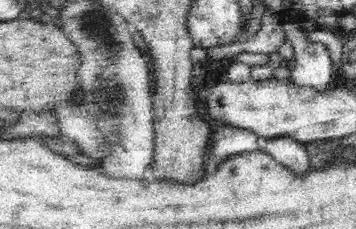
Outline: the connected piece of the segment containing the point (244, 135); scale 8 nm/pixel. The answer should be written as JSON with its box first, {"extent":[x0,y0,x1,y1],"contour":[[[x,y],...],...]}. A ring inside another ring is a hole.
{"extent":[207,127,257,169],"contour":[[[219,127],[210,134],[207,152],[213,157],[216,169],[231,157],[239,157],[243,153],[257,151],[257,136],[245,130]]]}

